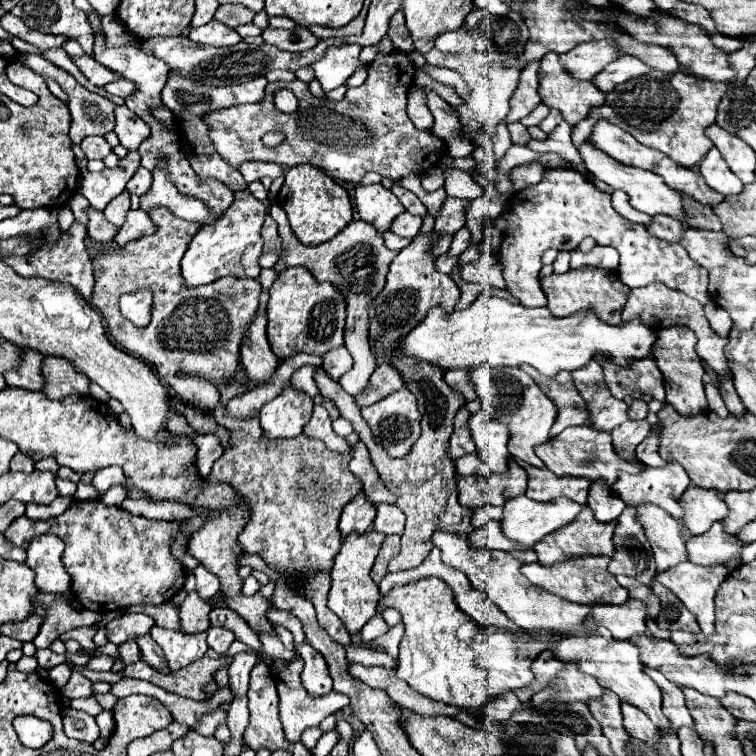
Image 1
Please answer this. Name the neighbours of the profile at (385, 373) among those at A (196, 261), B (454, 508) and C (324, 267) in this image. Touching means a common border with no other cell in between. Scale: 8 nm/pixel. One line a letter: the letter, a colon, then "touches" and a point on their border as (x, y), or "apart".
A: apart
B: touches (400, 373)
C: touches (368, 381)

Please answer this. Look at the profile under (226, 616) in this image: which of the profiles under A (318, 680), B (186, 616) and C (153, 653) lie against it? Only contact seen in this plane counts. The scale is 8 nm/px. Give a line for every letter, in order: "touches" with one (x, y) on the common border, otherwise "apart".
A: apart
B: touches (209, 614)
C: apart

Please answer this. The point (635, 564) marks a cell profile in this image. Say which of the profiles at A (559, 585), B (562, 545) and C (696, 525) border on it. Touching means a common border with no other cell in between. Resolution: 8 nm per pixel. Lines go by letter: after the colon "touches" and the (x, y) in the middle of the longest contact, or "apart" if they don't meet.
A: touches (608, 569)
B: touches (612, 541)
C: apart

